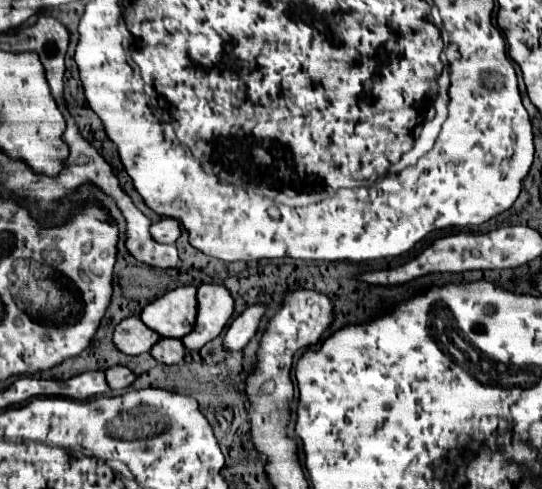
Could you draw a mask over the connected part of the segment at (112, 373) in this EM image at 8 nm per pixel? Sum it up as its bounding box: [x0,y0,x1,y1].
[106,366,136,390]

